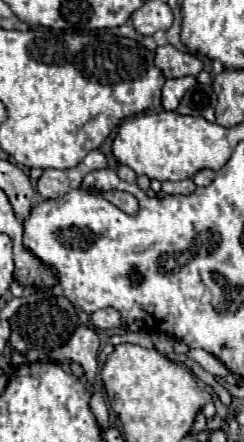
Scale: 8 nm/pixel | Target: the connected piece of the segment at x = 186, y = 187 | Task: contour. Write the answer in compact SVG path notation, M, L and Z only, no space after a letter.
M185 179L185 181L165 181L162 183L163 193L169 193L169 195L187 195L187 193L193 193L195 191L195 183L191 179Z

